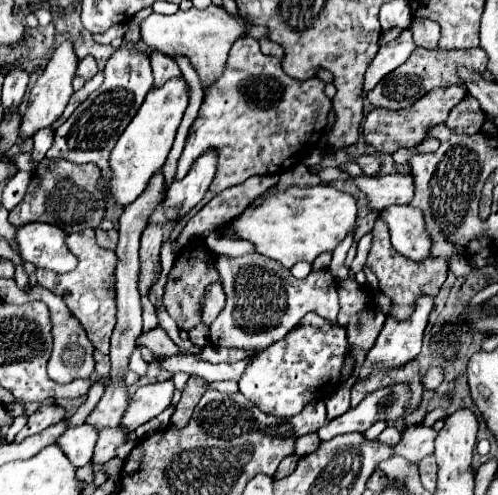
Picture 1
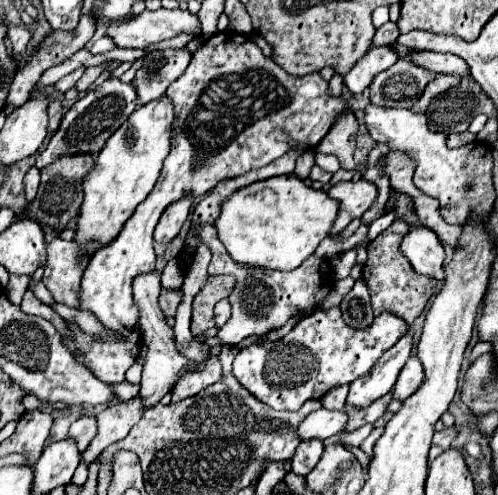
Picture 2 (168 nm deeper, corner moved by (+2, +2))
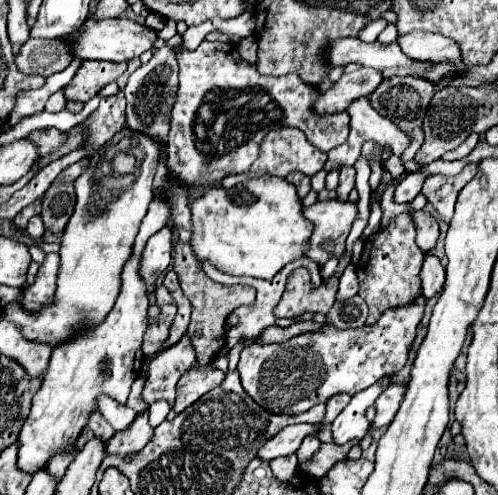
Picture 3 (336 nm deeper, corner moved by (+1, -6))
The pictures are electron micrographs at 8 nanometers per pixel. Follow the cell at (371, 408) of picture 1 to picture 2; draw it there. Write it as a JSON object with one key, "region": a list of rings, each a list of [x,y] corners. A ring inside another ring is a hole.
{"region":[[[319,408],[319,410],[311,412],[311,414],[297,426],[297,436],[299,436],[301,440],[309,440],[309,438],[325,440],[325,438],[329,438],[329,436],[339,434],[345,424],[347,424],[347,414],[345,414],[345,412]]]}

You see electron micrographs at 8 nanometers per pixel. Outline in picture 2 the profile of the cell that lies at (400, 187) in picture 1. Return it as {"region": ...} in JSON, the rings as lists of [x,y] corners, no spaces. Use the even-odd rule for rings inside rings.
{"region":[[[349,180],[331,186],[327,194],[339,202],[339,212],[331,228],[331,236],[335,236],[343,232],[353,218],[361,218],[361,214],[369,210],[377,196],[377,188],[367,180]]]}

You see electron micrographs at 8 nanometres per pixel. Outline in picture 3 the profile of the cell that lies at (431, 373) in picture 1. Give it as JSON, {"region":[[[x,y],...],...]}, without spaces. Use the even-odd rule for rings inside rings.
{"region":[[[390,384],[380,398],[376,400],[376,420],[372,422],[372,426],[388,426],[398,408],[400,408],[400,400],[404,400],[404,392],[406,392],[406,384]]]}

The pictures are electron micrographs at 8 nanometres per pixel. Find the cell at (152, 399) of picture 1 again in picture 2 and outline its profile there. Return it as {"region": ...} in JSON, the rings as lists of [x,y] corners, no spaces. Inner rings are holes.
{"region":[[[133,398],[129,402],[119,402],[101,410],[97,414],[97,434],[87,446],[87,452],[81,454],[81,460],[87,466],[91,466],[97,460],[97,456],[103,452],[103,448],[127,436],[127,432],[133,428],[133,424],[139,422],[141,416],[143,416],[143,406],[139,398]]]}

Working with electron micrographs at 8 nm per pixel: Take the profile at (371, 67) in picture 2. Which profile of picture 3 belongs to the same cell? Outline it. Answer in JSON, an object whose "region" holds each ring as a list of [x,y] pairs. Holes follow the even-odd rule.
{"region":[[[358,68],[356,72],[344,74],[328,92],[324,92],[316,104],[316,114],[332,114],[342,112],[348,108],[348,104],[356,98],[370,96],[372,90],[382,82],[382,72],[376,72],[374,68]]]}

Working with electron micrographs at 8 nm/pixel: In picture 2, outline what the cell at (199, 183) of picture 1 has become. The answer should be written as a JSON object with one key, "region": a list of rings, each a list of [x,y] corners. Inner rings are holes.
{"region":[[[187,198],[187,200],[179,200],[179,204],[171,204],[171,208],[165,208],[153,234],[155,242],[169,244],[179,234],[183,222],[187,220],[191,204],[193,204],[193,198]]]}

